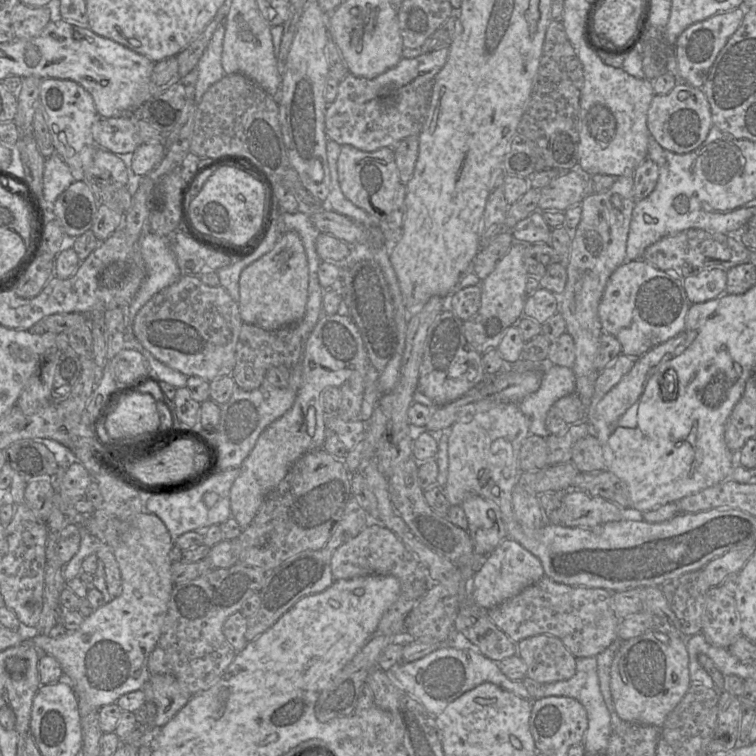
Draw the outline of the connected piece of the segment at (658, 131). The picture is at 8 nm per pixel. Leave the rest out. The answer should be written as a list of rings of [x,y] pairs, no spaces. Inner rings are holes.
[[[680,81],[667,94],[655,94],[647,114],[650,136],[664,149],[677,154],[700,147],[713,126],[709,102],[701,88]]]

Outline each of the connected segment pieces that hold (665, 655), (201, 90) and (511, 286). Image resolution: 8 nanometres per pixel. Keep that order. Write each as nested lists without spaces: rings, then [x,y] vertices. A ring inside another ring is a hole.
[[[657,630],[624,640],[610,668],[610,690],[615,711],[623,721],[629,723],[652,725],[660,729],[667,715],[680,702],[690,685],[689,657],[685,642]]]
[[[222,22],[198,62],[194,96],[196,106],[201,102],[205,92],[226,75],[221,62],[224,36],[225,24]]]
[[[514,242],[495,269],[479,284],[481,305],[475,316],[464,321],[463,332],[468,345],[480,354],[489,349],[497,349],[506,330],[524,316],[523,309],[528,296],[526,282],[529,276],[524,264],[526,245],[527,243]]]

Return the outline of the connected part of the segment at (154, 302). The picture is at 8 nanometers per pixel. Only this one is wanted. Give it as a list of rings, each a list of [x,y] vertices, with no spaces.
[[[182,275],[176,283],[156,293],[140,308],[130,321],[130,332],[161,363],[187,377],[199,377],[211,382],[222,376],[231,376],[242,325],[239,305],[223,287],[211,287],[195,276]]]

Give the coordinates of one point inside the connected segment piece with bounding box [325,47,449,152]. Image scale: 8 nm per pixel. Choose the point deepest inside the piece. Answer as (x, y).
(368, 114)

